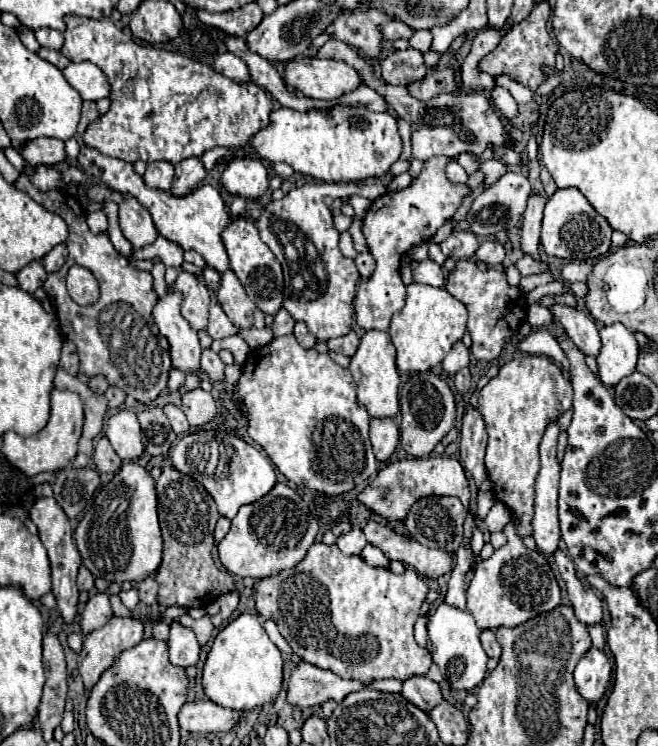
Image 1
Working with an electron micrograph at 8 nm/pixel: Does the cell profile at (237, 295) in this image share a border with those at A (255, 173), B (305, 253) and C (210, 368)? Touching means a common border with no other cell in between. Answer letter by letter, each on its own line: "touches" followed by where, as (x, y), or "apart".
A: apart
B: apart
C: apart

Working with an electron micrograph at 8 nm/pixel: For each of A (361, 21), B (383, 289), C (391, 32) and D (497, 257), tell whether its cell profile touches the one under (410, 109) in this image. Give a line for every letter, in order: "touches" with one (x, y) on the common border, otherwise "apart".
A: touches (351, 46)
B: touches (438, 156)
C: apart
D: apart

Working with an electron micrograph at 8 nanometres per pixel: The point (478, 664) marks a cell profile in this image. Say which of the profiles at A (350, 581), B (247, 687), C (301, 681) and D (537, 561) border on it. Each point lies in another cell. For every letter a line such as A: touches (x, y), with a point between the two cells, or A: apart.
A: touches (430, 654)
B: apart
C: apart
D: touches (473, 618)

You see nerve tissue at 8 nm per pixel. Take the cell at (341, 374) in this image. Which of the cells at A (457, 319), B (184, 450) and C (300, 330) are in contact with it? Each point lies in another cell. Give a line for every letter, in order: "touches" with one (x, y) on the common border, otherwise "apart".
A: apart
B: touches (269, 458)
C: touches (299, 343)

